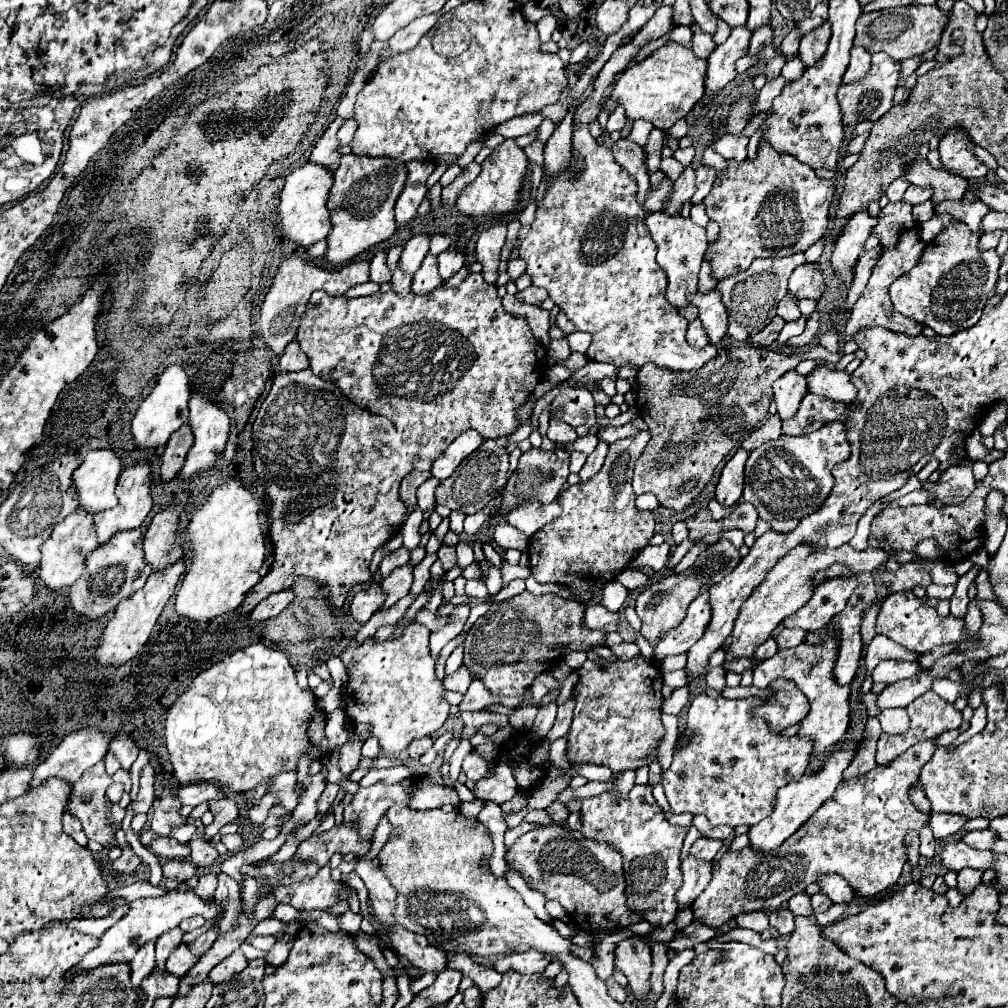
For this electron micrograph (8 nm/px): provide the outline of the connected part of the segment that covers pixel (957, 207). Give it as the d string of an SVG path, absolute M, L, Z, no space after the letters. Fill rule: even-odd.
M943 200L941 204L935 206L935 214L937 216L951 216L951 218L957 218L961 222L965 222L973 232L979 232L979 226L981 226L981 220L983 216L989 212L989 208L977 200Z

